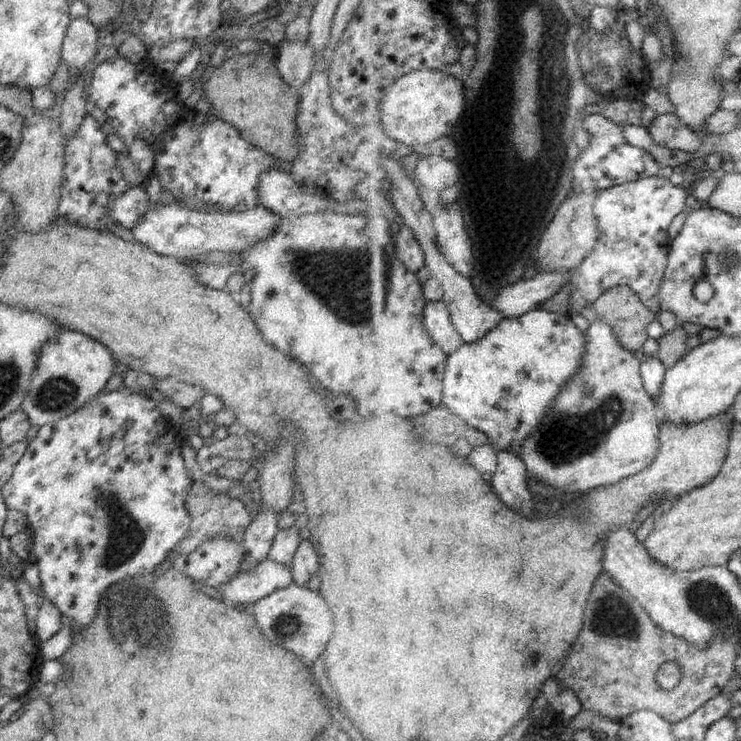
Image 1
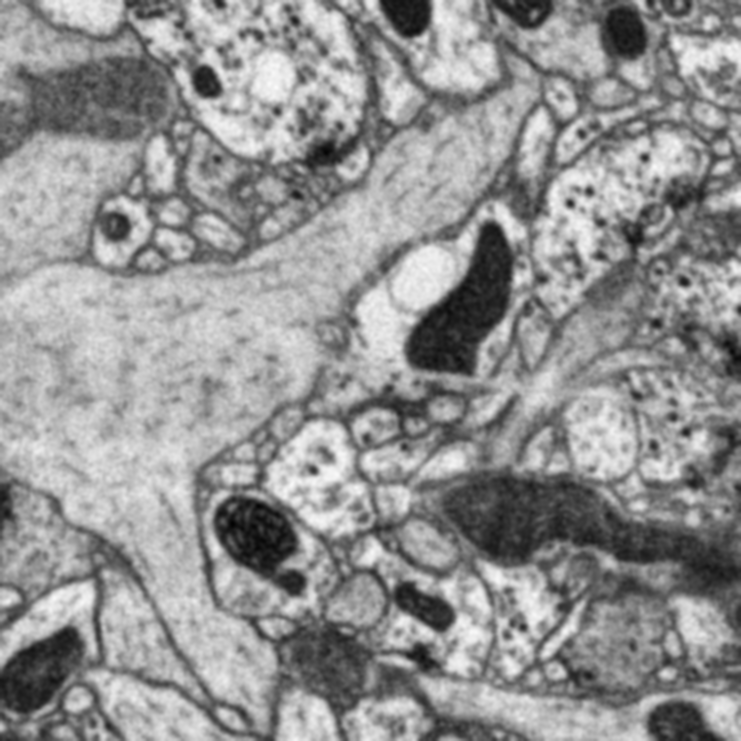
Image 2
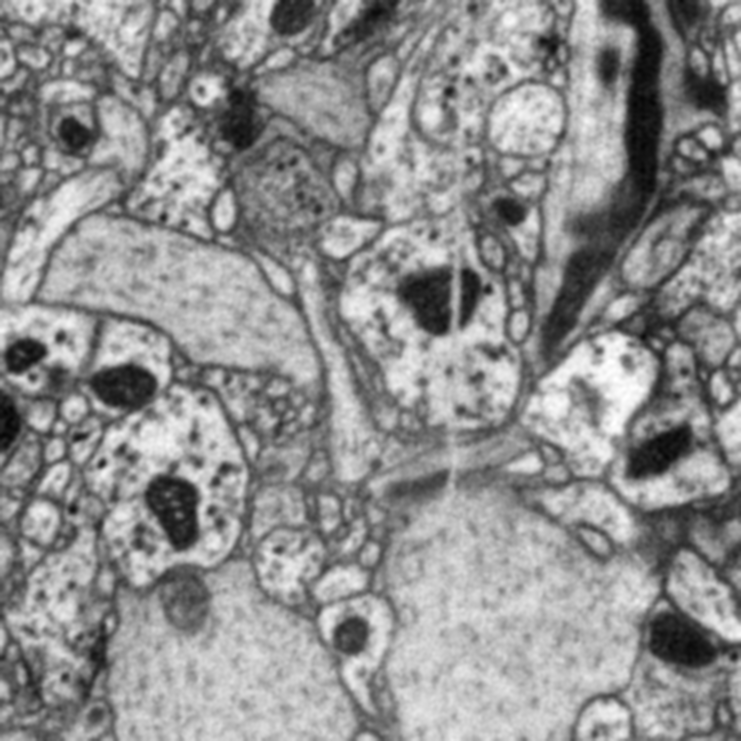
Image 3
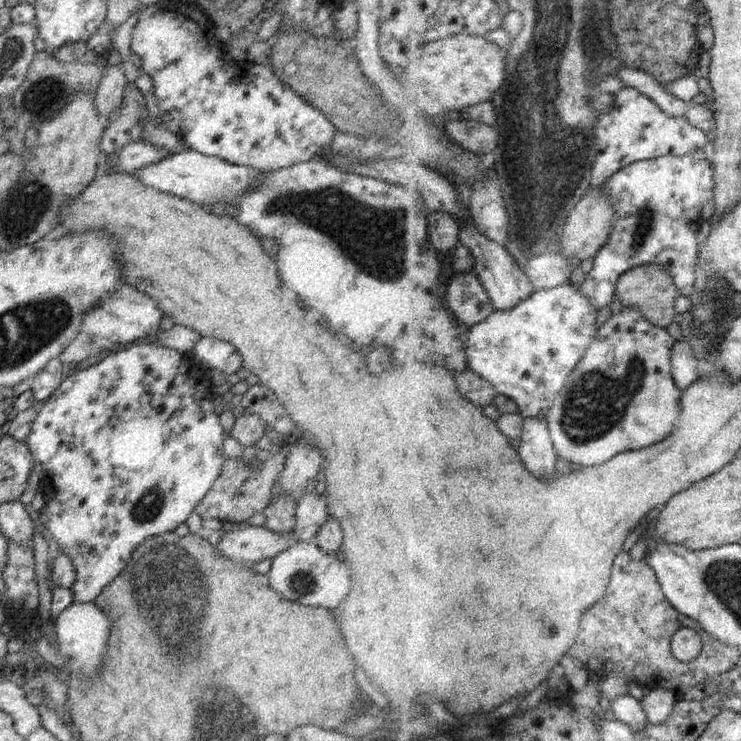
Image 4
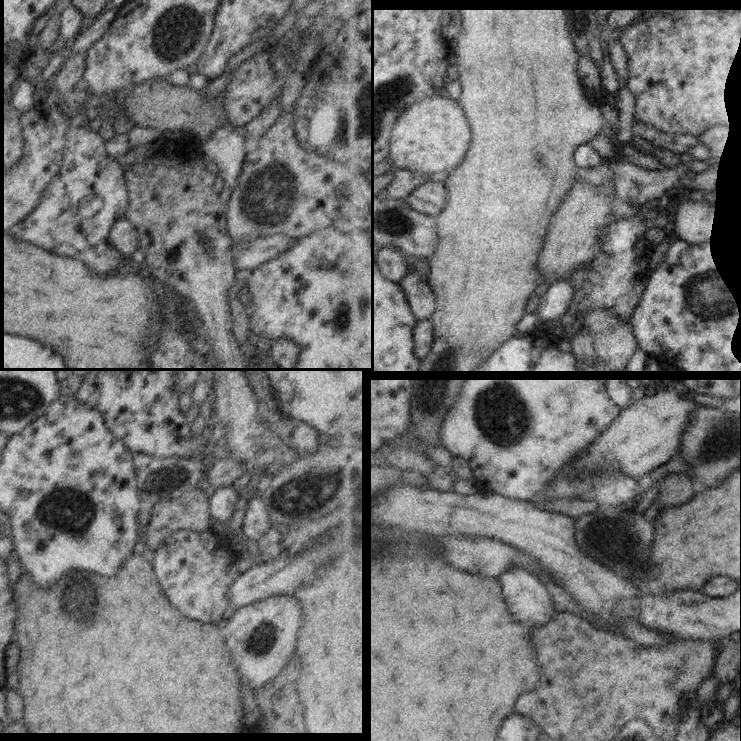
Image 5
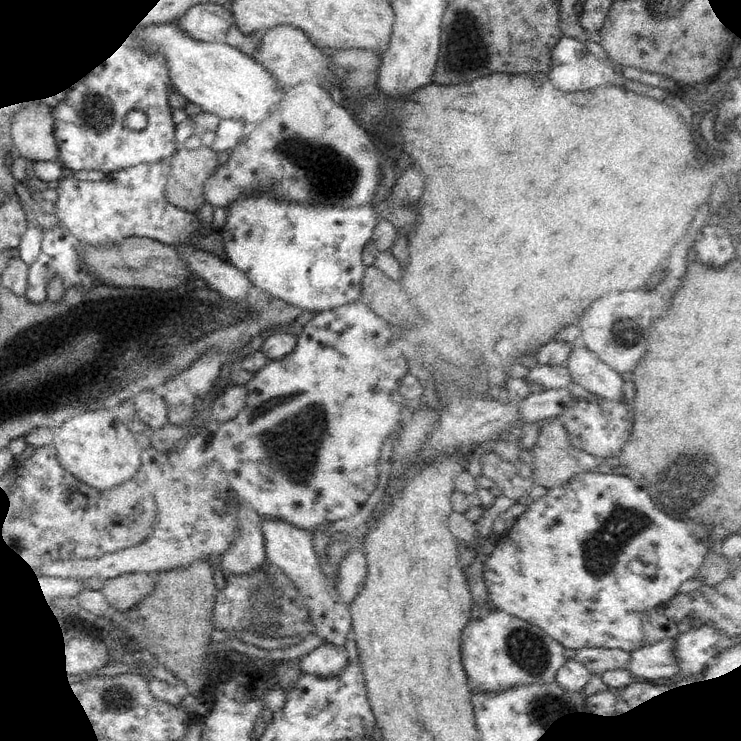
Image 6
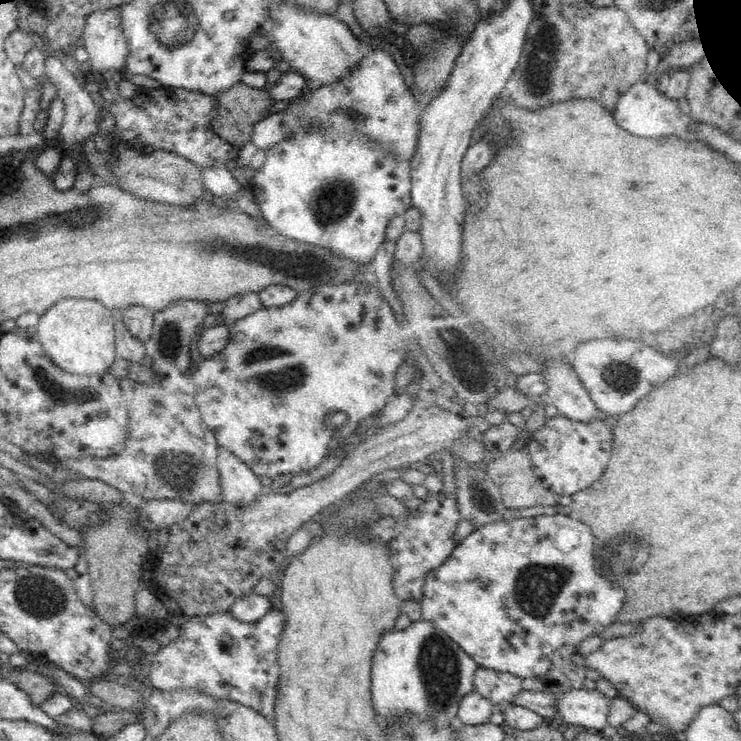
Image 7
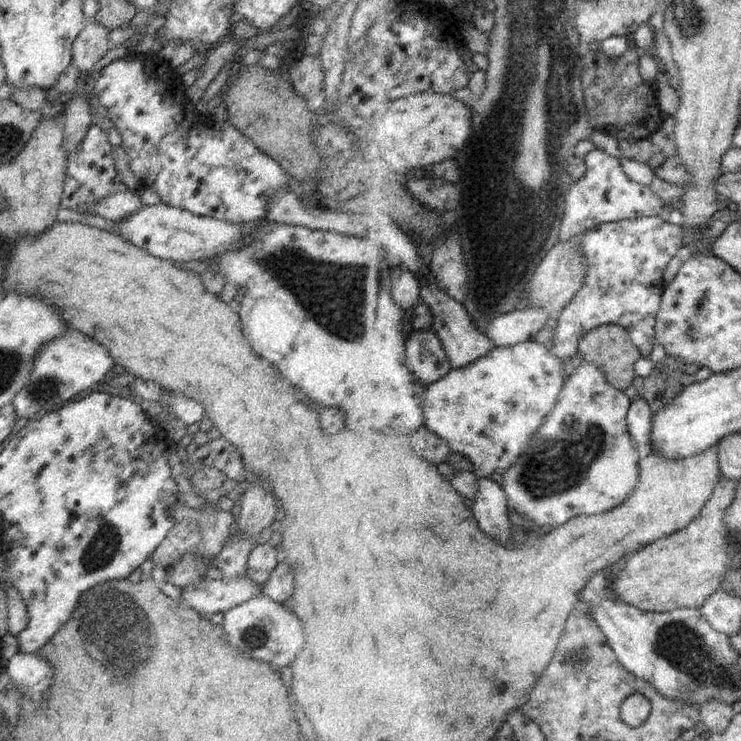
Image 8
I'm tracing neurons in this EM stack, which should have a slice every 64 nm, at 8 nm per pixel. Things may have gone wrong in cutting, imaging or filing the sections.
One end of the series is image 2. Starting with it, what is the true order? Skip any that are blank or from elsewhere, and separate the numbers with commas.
2, 4, 8, 1, 6, 3, 7, 5

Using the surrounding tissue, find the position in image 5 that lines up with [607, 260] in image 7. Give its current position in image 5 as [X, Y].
[380, 668]

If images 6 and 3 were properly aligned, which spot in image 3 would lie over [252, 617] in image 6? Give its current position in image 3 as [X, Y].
[295, 167]

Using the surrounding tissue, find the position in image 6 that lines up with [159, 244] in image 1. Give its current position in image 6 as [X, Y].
[345, 625]

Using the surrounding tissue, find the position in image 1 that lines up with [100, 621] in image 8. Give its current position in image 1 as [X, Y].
[130, 620]

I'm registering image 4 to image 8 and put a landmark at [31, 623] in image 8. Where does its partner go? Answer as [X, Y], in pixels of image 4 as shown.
[80, 576]

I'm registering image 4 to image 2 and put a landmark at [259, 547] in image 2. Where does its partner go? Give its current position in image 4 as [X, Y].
[602, 400]

